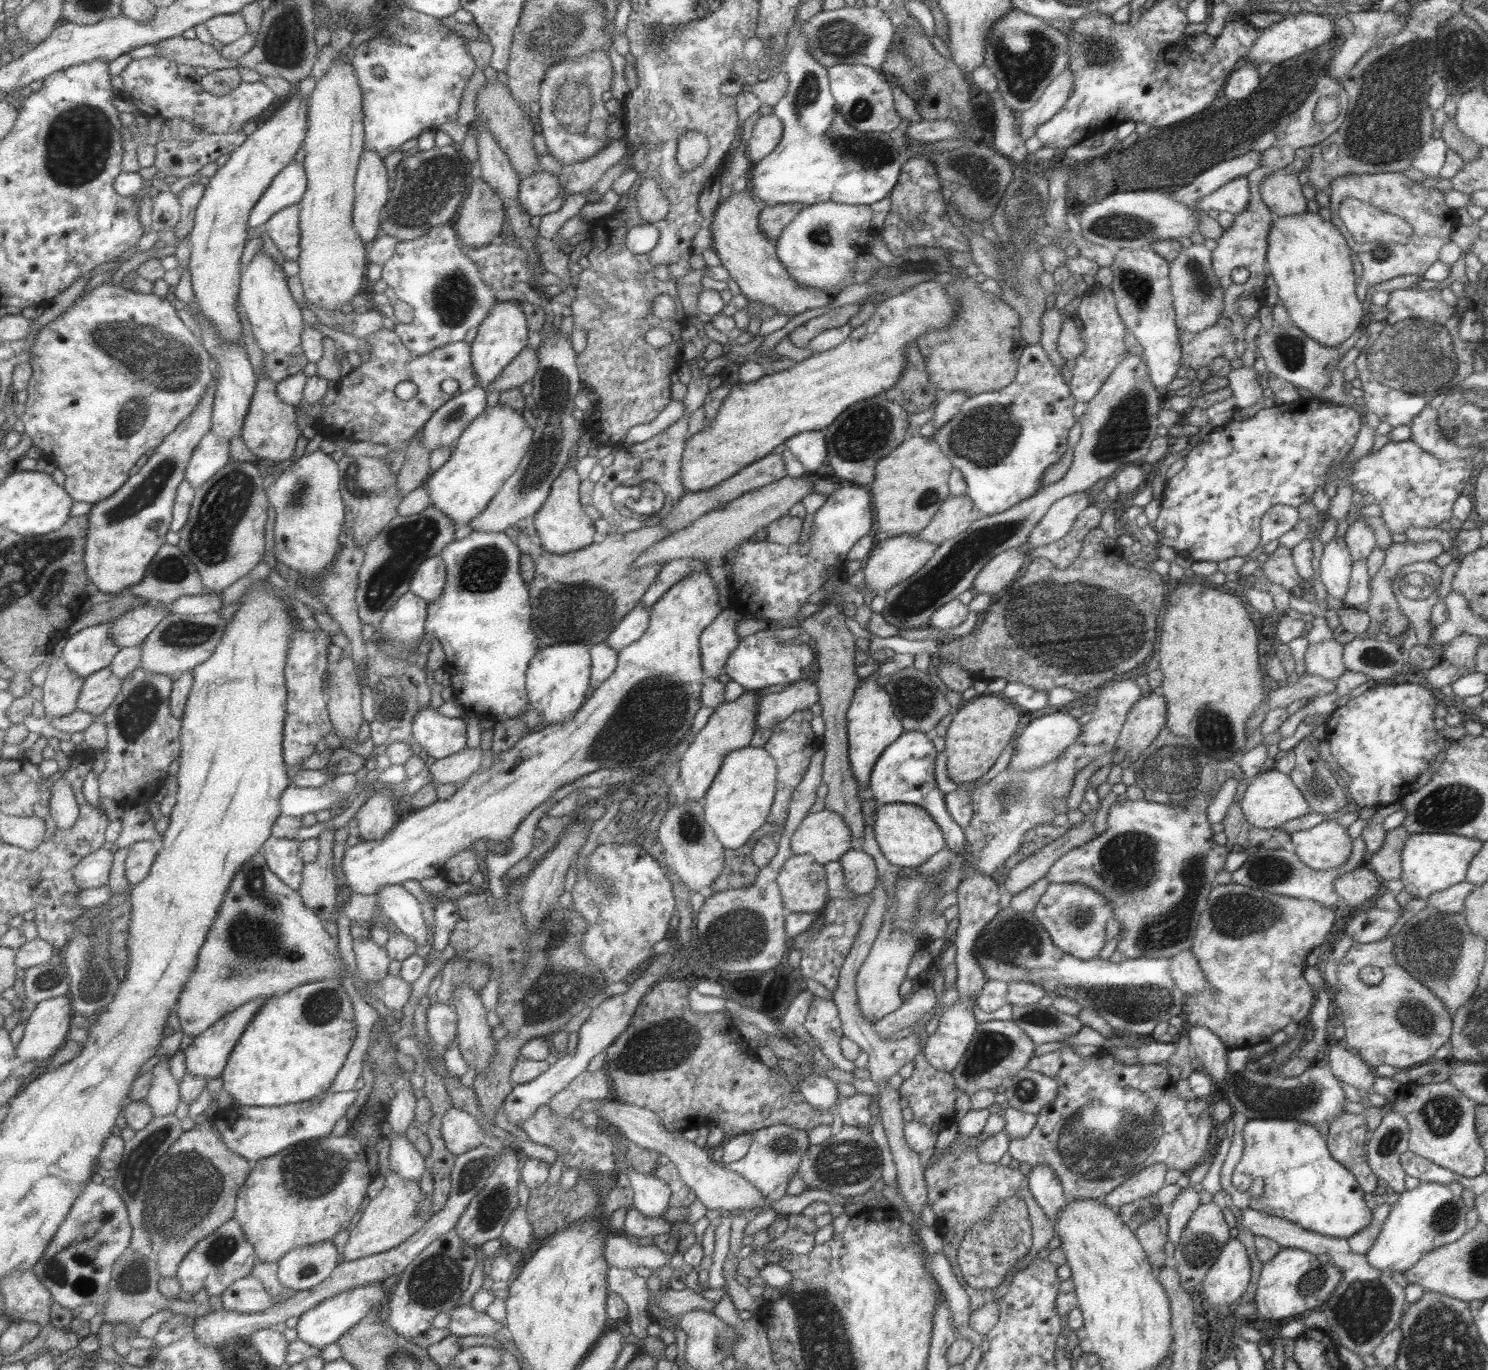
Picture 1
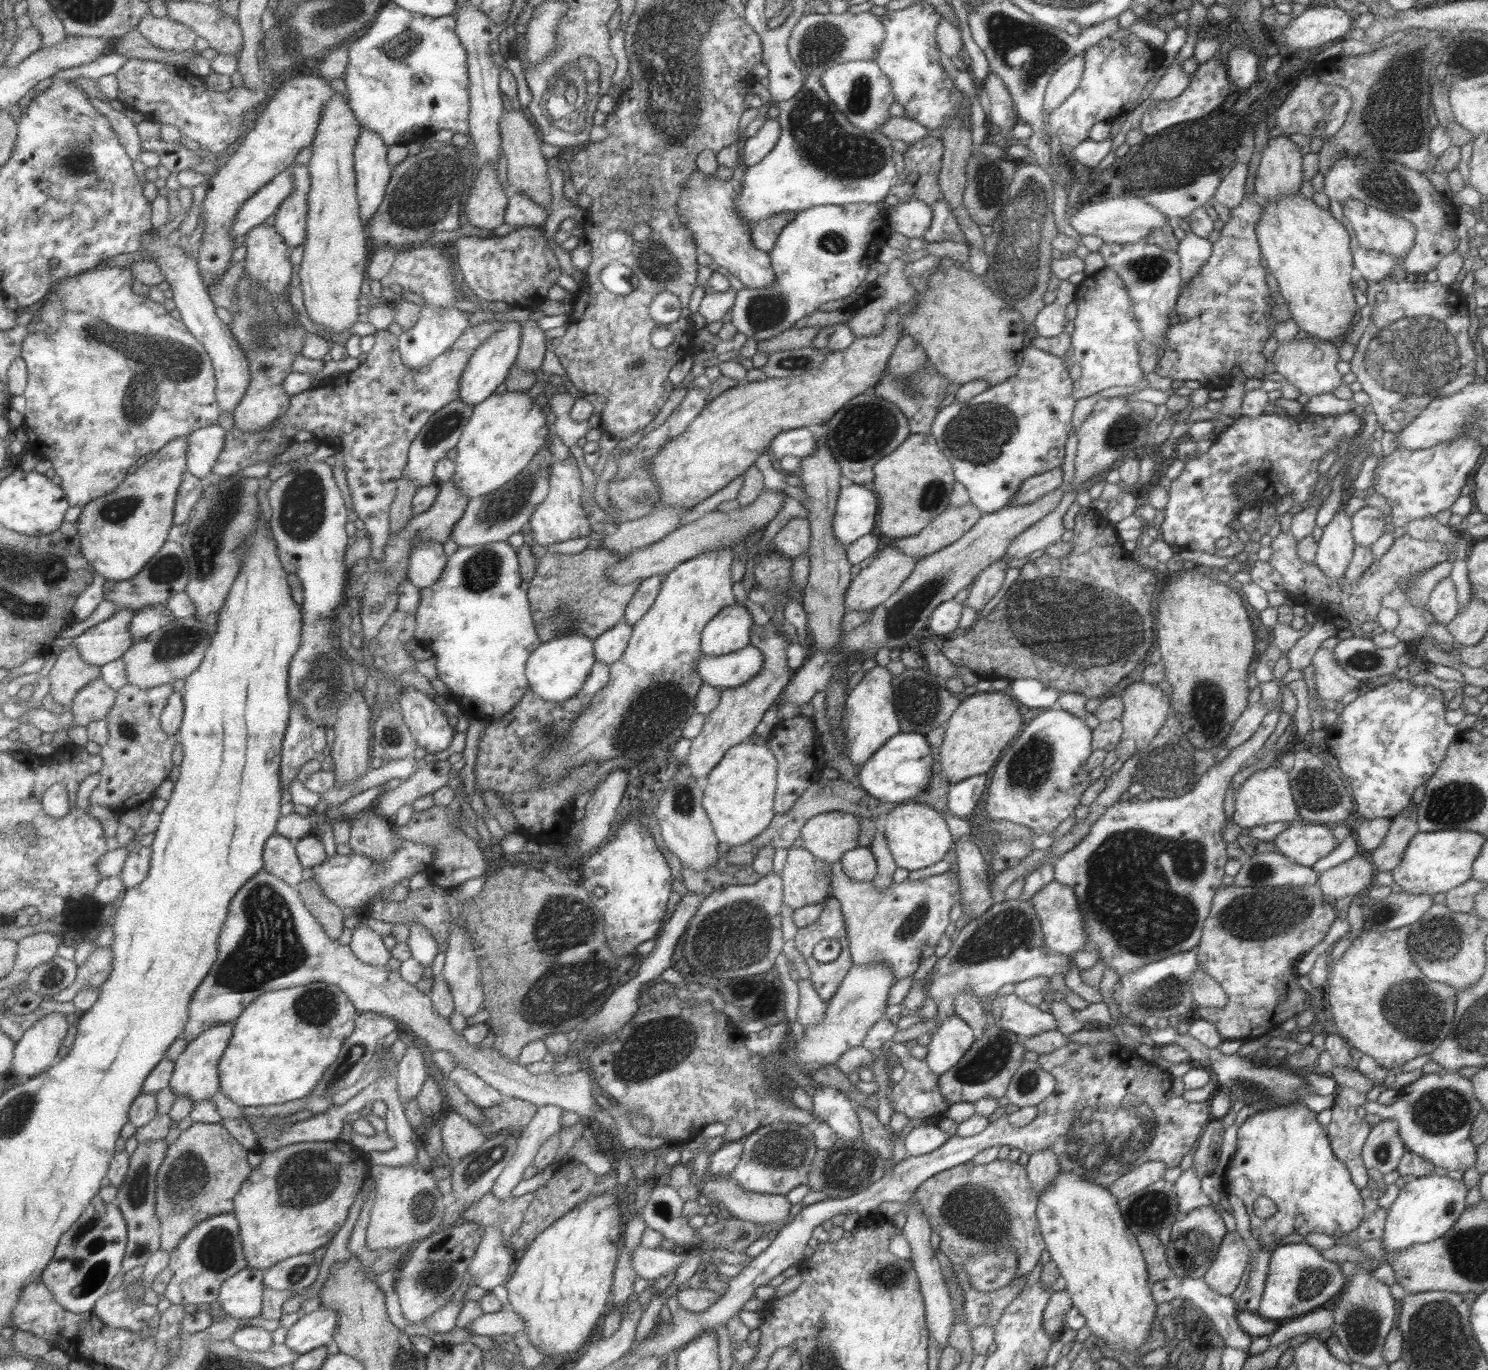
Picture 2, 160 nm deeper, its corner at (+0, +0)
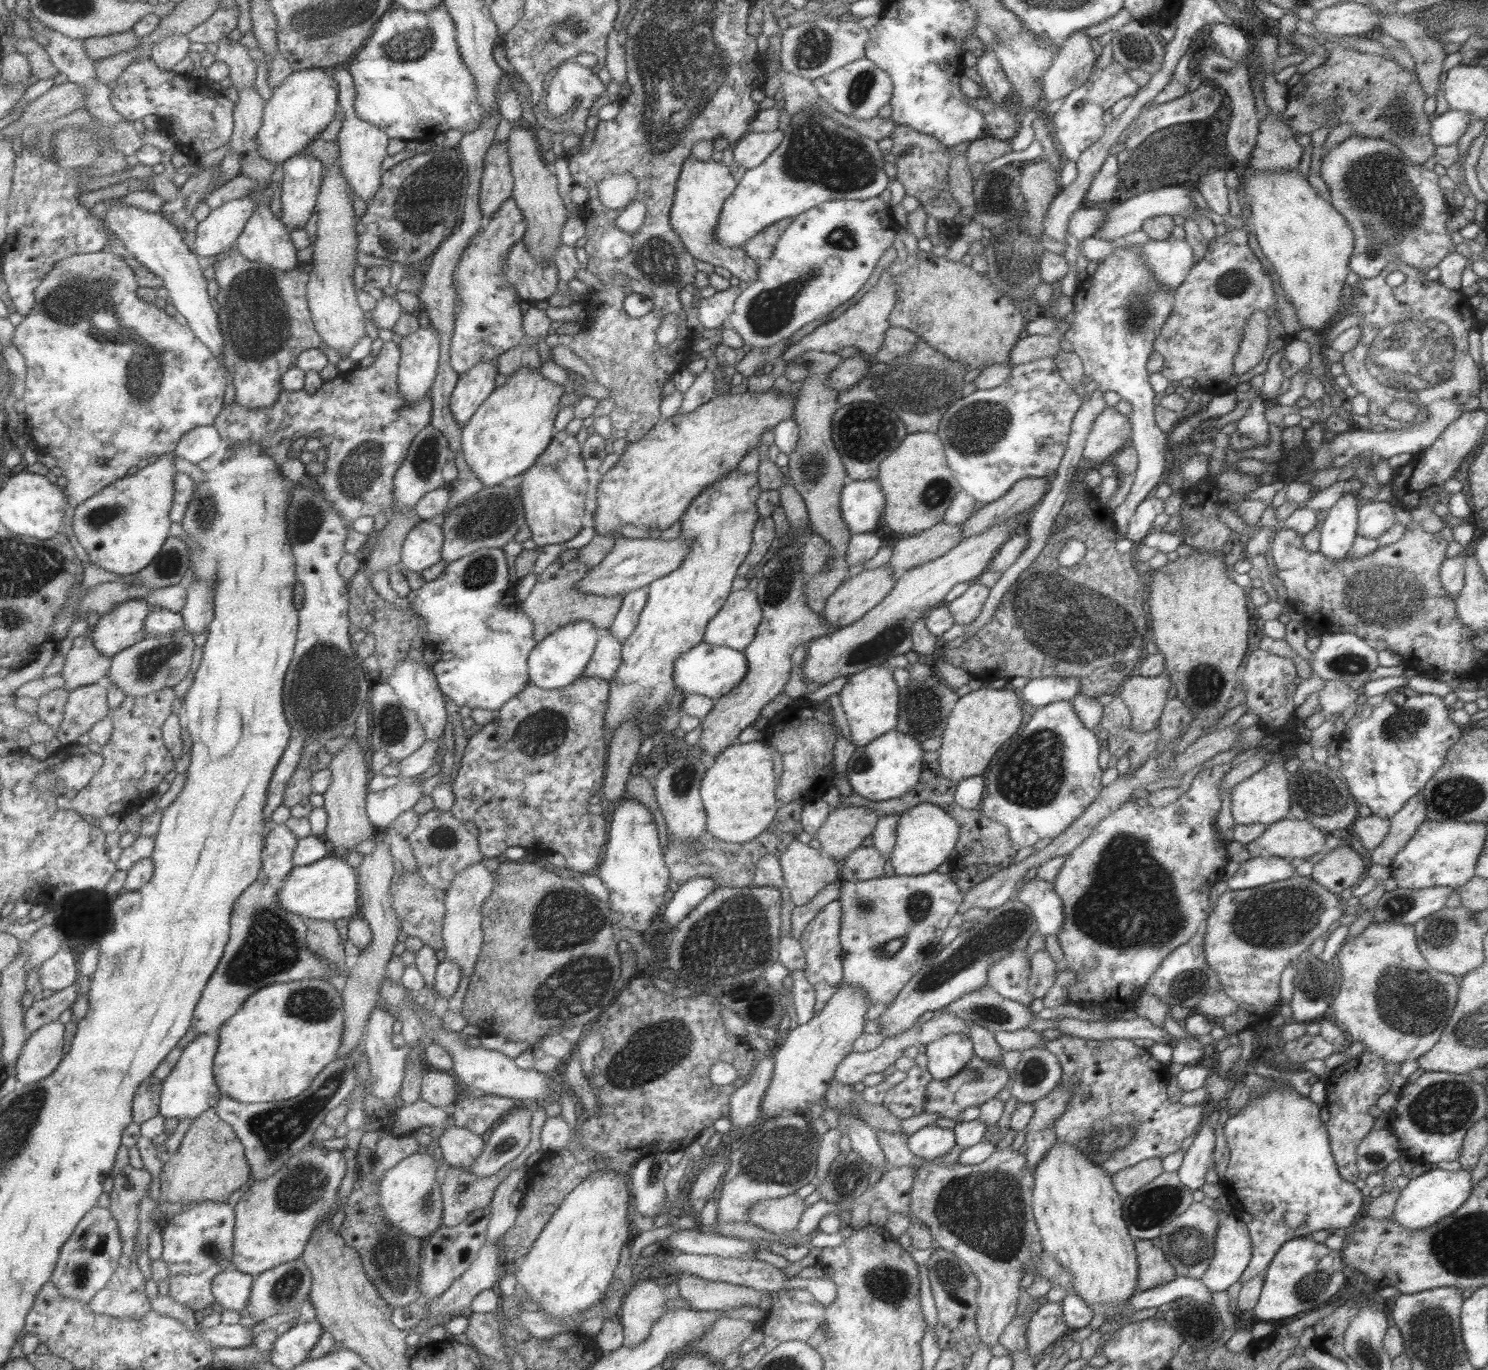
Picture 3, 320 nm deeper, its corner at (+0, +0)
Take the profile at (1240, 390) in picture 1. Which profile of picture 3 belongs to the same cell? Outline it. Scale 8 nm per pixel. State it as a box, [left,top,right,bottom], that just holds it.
[1235,395,1269,442]

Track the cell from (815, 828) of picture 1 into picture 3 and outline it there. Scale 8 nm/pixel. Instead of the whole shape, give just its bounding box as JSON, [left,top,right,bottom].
[816,806,878,862]

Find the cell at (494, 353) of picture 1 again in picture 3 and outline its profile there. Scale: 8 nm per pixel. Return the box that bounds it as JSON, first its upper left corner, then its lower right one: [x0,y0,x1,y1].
[449,360,495,426]

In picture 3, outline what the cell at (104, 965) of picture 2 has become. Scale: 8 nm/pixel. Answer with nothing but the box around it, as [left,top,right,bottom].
[25,983,81,1034]

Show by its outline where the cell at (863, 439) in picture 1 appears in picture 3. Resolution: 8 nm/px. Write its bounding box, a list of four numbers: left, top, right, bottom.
[831,402,908,481]

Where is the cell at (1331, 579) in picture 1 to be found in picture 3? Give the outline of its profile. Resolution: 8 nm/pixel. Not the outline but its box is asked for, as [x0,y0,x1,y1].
[1317,493,1360,560]

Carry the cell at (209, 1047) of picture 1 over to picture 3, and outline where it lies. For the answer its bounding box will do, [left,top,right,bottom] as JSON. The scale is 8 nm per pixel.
[160,1033,223,1119]

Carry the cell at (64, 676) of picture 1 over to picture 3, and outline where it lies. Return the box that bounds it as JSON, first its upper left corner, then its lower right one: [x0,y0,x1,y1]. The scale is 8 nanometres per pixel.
[60,635,112,691]

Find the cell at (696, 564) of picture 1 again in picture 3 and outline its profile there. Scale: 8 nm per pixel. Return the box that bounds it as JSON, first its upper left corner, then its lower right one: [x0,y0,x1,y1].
[608,587,648,642]

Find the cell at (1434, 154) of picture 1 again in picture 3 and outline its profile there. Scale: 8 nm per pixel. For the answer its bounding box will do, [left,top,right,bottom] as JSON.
[1430,110,1471,147]

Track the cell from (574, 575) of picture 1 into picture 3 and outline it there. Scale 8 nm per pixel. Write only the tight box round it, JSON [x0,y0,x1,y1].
[522,560,623,643]

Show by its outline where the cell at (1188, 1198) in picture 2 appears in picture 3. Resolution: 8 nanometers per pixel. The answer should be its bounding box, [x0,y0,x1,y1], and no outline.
[1177,1118,1215,1192]

